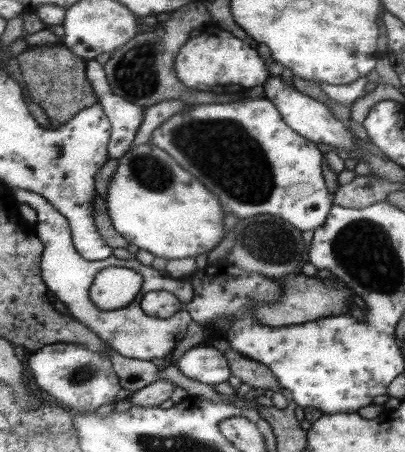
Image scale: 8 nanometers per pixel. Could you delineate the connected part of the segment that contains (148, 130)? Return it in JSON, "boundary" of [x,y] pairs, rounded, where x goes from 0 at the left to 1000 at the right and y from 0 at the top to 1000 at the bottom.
{"boundary":[[[417,219],[417,223],[402,223],[402,228],[388,228],[388,232],[373,232],[358,241],[358,263],[348,272],[348,285],[328,312],[328,321],[348,321],[348,316],[368,316],[373,308],[373,294],[402,277],[417,259],[427,259],[432,250],[452,246],[462,232],[472,228],[457,228],[452,219]]]}

